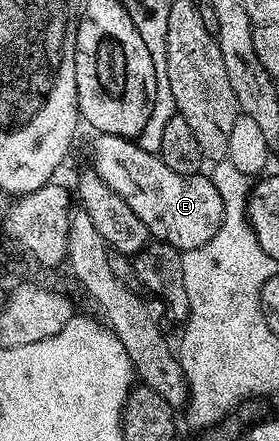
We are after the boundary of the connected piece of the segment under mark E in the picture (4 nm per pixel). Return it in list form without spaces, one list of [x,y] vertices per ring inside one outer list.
[[[97,134],[94,142],[90,144],[89,150],[93,153],[92,169],[104,180],[115,193],[143,220],[145,227],[149,229],[150,235],[158,242],[168,242],[182,252],[199,248],[207,244],[216,234],[216,230],[223,220],[223,201],[219,192],[216,191],[212,177],[204,173],[193,174],[190,178],[179,176],[179,172],[171,172],[167,164],[157,154],[147,152],[143,147],[137,145],[136,141],[110,134]]]

